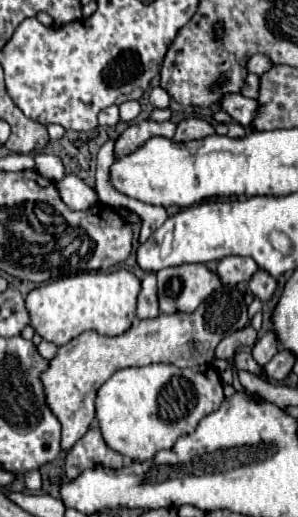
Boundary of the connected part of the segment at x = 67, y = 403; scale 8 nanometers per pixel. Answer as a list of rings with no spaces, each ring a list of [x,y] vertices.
[[[222,287],[212,293],[194,313],[172,313],[156,319],[136,319],[132,327],[116,337],[104,337],[96,331],[86,331],[66,345],[60,345],[40,375],[44,385],[46,405],[62,425],[62,449],[70,447],[88,431],[94,419],[94,397],[104,381],[126,367],[142,367],[150,363],[172,363],[176,367],[196,367],[214,359],[214,349],[224,335],[242,329],[248,323],[246,303],[236,287]]]

